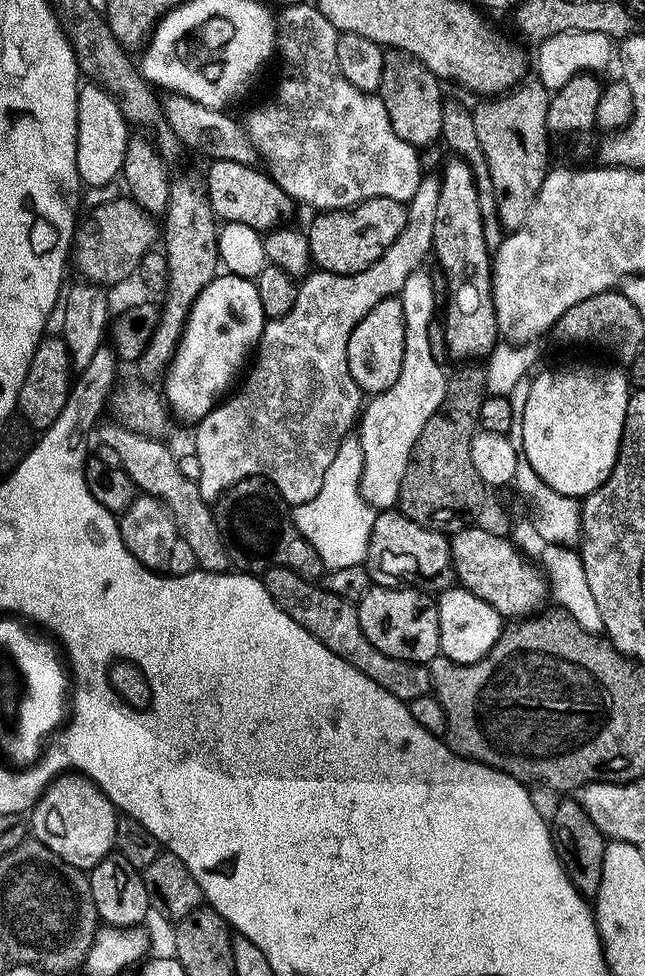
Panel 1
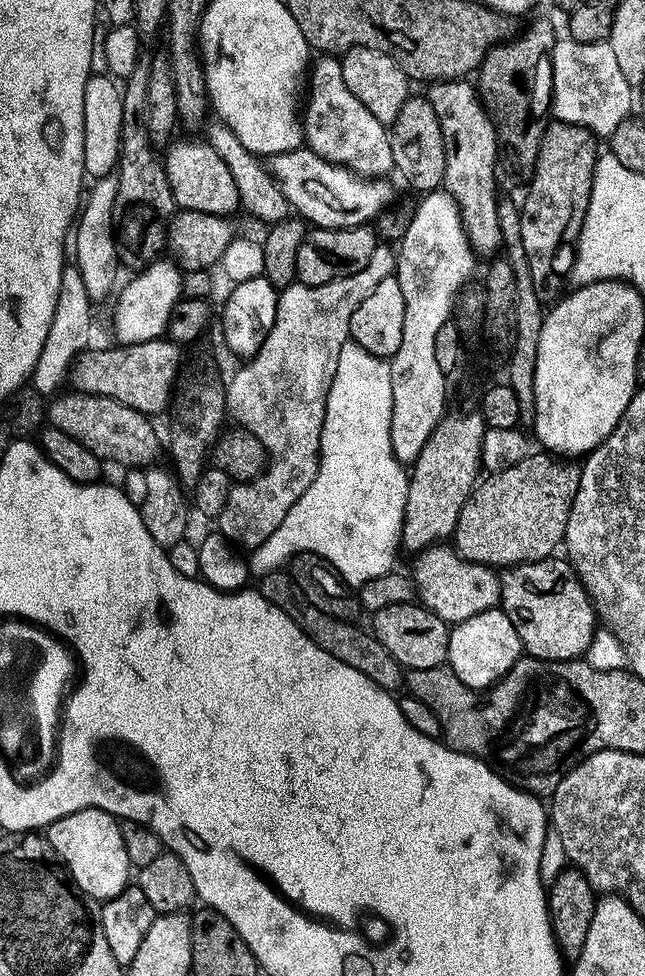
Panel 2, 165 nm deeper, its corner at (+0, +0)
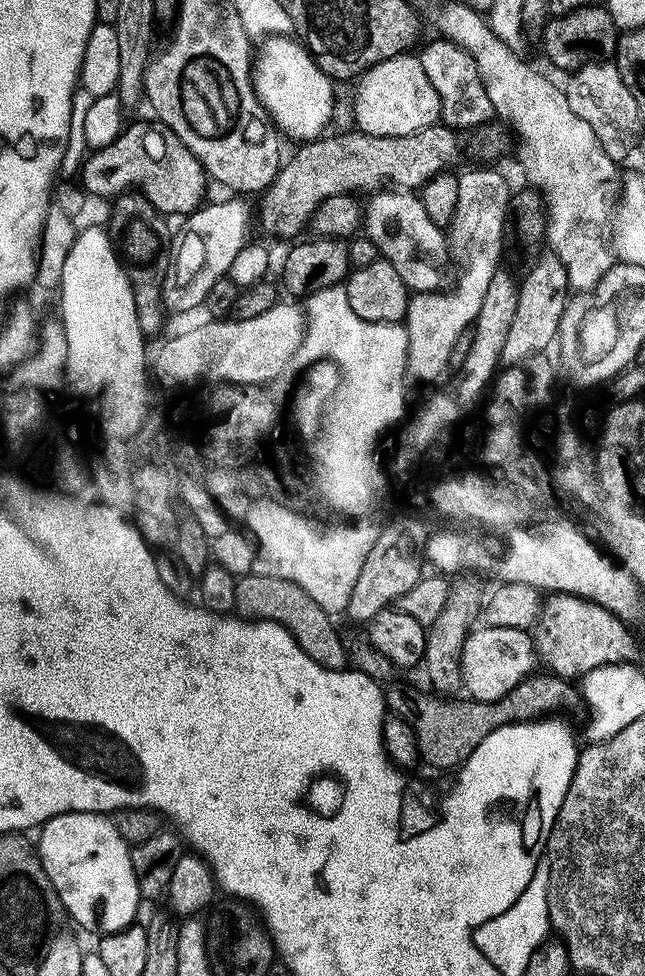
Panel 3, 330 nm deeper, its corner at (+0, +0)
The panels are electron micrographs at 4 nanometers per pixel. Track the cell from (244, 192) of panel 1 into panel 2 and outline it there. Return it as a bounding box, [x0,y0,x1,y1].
[163,139,240,217]

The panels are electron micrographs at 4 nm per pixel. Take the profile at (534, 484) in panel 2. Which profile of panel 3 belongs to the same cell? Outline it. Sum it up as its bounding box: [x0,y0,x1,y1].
[422,579,480,698]

